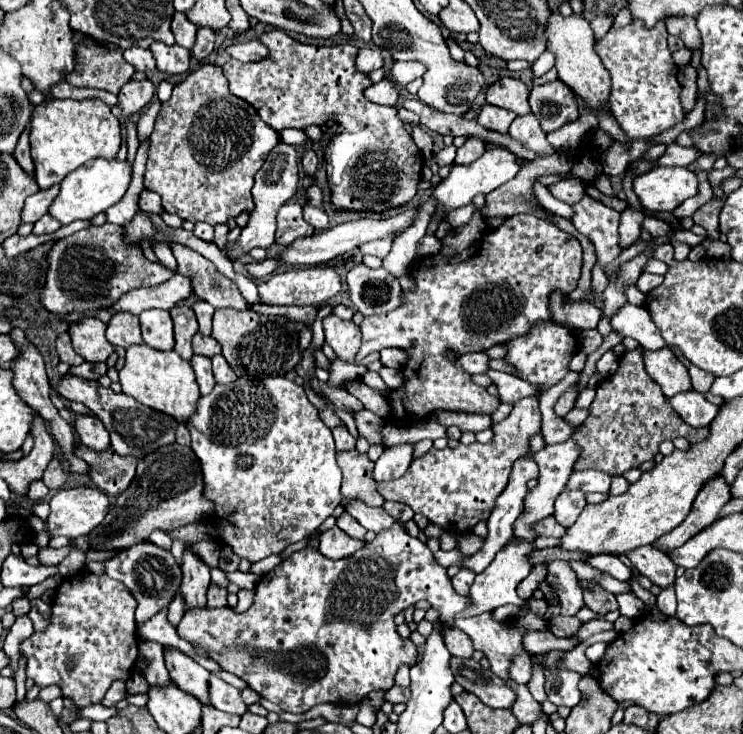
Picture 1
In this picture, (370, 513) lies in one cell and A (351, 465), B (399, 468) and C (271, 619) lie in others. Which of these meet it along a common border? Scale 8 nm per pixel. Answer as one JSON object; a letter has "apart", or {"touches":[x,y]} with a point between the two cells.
{"A":{"touches":[363,501]},"B":"apart","C":{"touches":[391,516]}}

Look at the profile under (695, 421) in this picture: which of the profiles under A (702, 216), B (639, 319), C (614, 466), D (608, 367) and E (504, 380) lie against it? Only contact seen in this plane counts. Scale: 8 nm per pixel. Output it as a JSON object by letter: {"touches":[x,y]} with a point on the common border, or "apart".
{"A":"apart","B":"apart","C":{"touches":[682,418]},"D":"apart","E":"apart"}

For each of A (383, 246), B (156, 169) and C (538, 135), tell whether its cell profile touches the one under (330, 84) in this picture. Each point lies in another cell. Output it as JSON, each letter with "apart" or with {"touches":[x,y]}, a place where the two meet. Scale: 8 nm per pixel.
{"A":"apart","B":{"touches":[248,103]},"C":"apart"}

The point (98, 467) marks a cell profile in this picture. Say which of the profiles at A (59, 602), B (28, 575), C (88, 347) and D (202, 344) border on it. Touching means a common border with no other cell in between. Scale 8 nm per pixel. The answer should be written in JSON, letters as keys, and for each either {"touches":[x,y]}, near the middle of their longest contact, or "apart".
{"A":"apart","B":"apart","C":"apart","D":"apart"}

